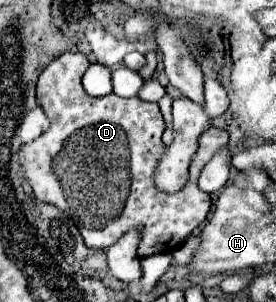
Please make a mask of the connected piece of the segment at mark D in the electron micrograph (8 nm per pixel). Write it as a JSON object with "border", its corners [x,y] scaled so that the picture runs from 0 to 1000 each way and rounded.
{"border":[[[228,175],[149,242],[134,328],[185,421],[76,493],[69,540],[83,586],[98,586],[134,659],[214,679],[272,725],[315,818],[388,825],[460,758],[496,752],[518,772],[504,851],[627,838],[750,719],[764,659],[721,626],[714,593],[793,487],[822,480],[830,447],[808,427],[757,421],[728,447],[678,613],[634,646],[598,646],[554,606],[562,553],[598,493],[583,467],[598,407],[576,348],[504,321],[453,328],[417,308],[380,321],[315,315],[293,288],[293,255],[322,215],[301,175]]]}

